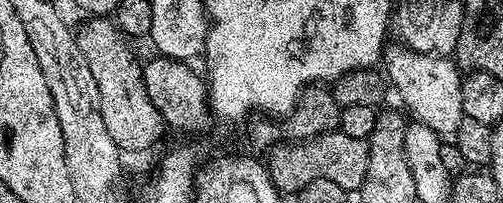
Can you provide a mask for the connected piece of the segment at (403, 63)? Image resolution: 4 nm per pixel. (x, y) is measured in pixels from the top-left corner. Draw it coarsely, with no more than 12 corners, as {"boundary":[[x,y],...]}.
{"boundary":[[389,45],[383,68],[414,120],[456,136],[465,118],[452,58]]}

